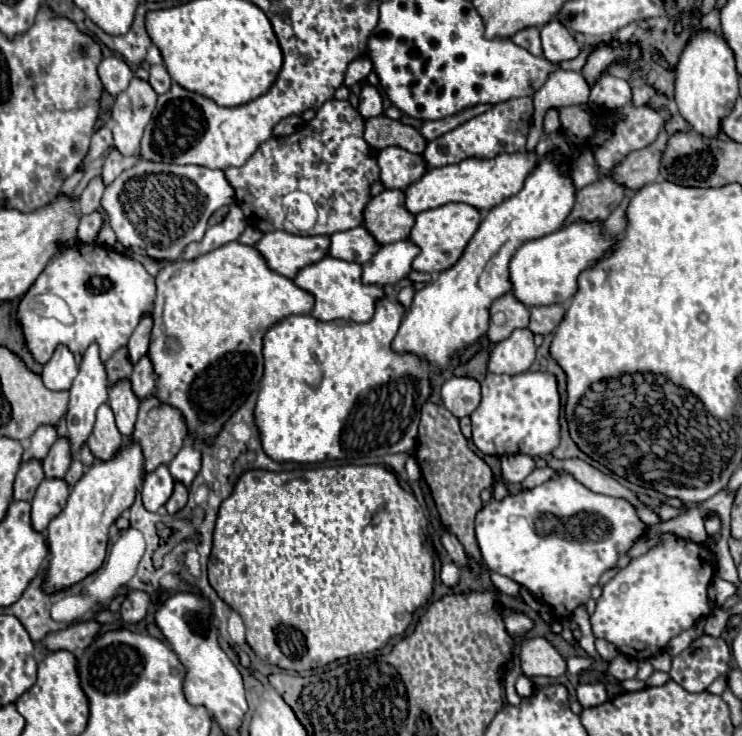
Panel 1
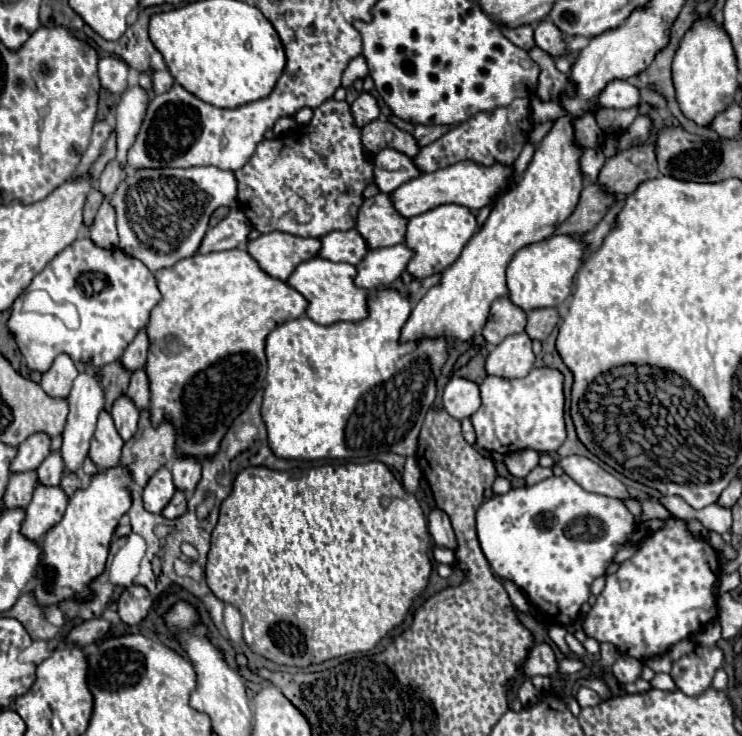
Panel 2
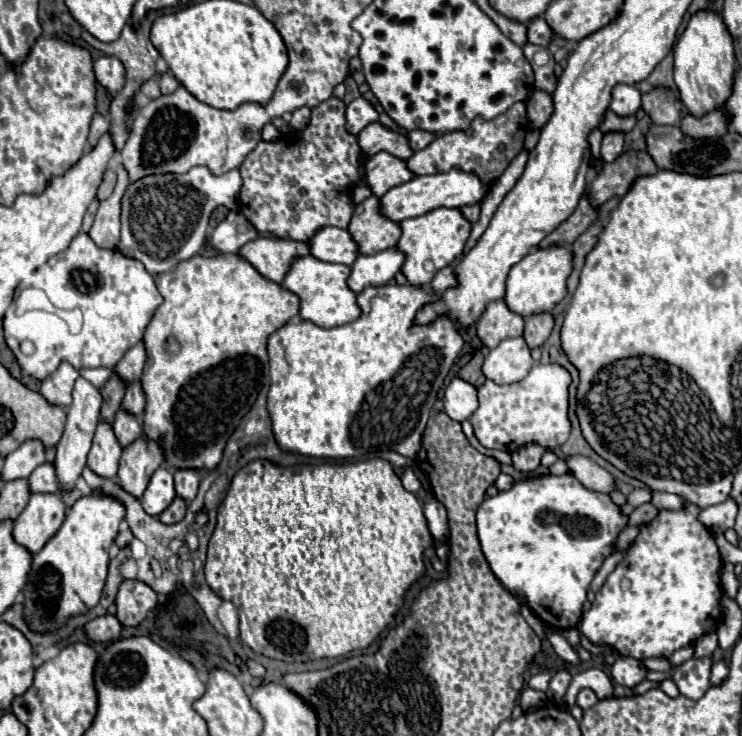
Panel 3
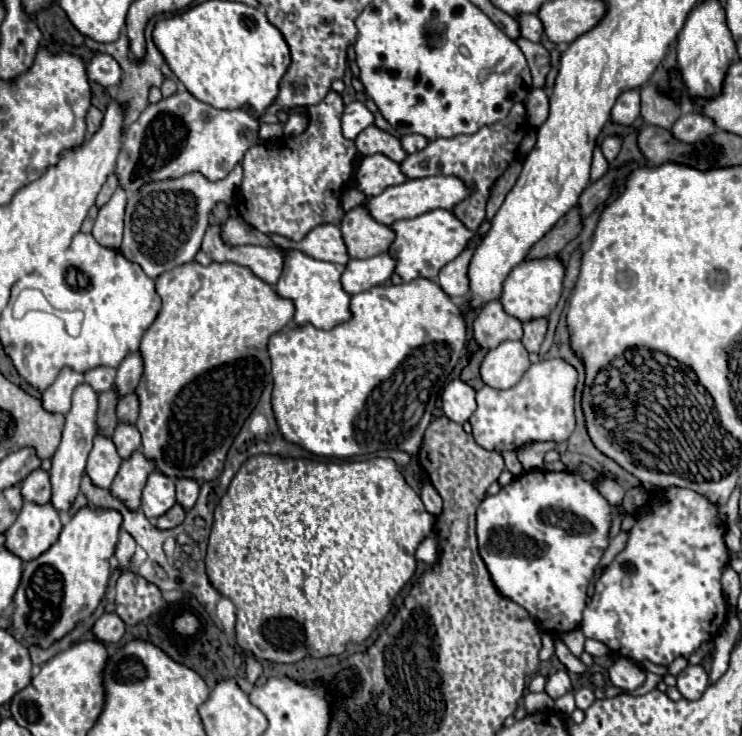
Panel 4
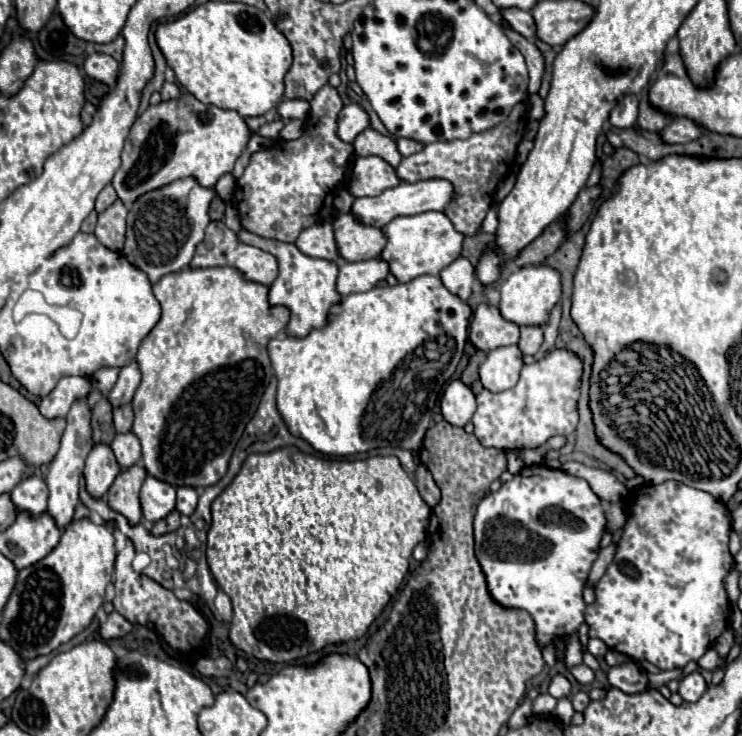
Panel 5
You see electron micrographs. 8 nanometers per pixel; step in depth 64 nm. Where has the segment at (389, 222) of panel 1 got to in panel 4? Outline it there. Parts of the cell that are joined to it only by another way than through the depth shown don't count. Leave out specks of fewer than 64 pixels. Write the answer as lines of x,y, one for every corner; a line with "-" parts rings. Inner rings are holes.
364,206
346,212
340,230
350,258
372,258
384,254
394,240
394,232
372,220

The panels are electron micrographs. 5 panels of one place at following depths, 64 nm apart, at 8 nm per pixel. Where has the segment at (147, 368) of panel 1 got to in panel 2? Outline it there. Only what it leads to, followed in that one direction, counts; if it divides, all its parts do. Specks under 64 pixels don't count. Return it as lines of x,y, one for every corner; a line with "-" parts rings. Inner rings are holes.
138,370
130,378
130,386
126,390
126,396
136,404
138,410
144,410
150,404
150,390
148,390
148,378
144,370

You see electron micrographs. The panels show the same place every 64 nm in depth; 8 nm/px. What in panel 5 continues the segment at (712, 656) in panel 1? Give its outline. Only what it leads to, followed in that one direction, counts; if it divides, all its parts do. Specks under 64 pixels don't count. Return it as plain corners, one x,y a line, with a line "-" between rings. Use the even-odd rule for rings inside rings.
692,672
690,676
686,676
684,680
680,680
680,696
686,702
696,702
700,700
700,696
706,692
706,682
702,678
700,672

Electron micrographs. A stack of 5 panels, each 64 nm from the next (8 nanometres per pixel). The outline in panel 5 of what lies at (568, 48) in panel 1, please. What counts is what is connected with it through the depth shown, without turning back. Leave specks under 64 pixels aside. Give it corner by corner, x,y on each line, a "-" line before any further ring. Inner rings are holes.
504,8
504,10
500,10
500,14
504,16
504,20
516,30
516,32
520,32
524,38
530,38
530,36
534,36
534,20
532,20
532,16
530,16
530,12
524,12
524,10
520,10
520,8

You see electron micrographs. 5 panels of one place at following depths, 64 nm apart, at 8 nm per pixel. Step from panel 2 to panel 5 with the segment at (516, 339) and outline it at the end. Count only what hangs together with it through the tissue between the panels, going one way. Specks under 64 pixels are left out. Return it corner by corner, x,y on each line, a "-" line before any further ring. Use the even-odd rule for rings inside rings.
502,346
488,352
480,366
480,382
490,392
504,392
518,382
522,354
518,346

